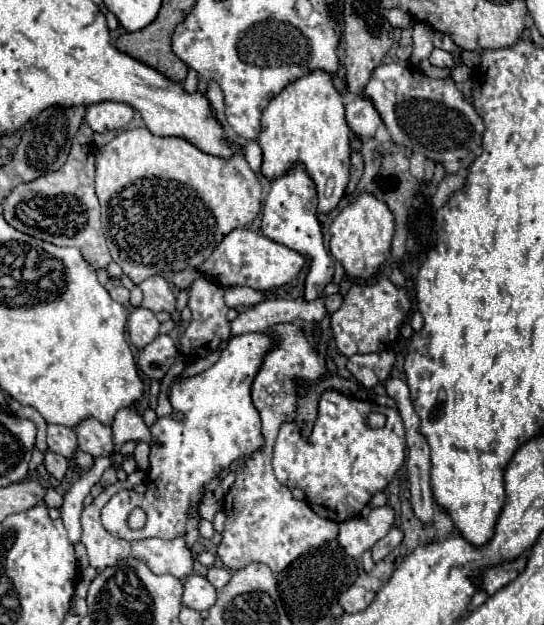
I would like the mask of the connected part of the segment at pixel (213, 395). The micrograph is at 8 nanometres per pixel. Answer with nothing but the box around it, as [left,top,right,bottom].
[101,333,273,541]

